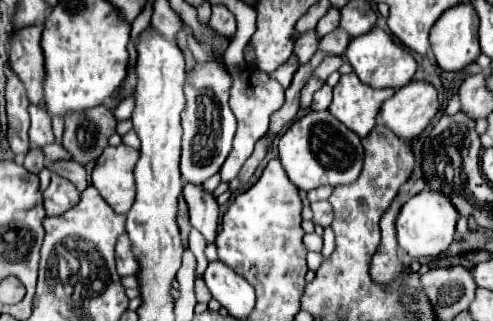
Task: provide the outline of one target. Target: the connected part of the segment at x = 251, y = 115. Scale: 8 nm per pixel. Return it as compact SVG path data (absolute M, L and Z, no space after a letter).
M245 68L241 74L233 76L231 100L229 102L231 102L231 110L237 118L237 134L233 138L233 150L231 150L229 158L225 160L225 166L219 170L221 182L231 182L233 178L237 178L245 160L253 154L255 142L267 134L269 116L283 104L283 88L277 86L277 82L271 80L259 68Z

